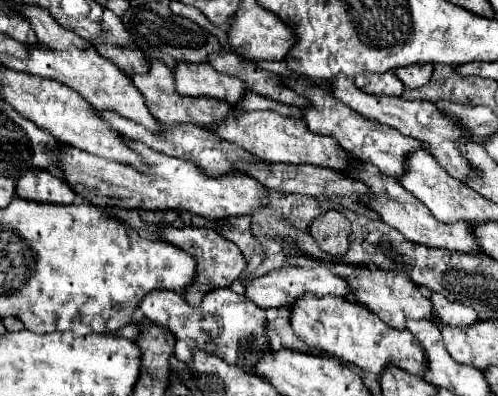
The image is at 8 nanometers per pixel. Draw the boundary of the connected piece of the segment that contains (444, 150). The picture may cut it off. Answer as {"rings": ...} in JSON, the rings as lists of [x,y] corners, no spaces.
{"rings":[[[337,77],[335,81],[331,81],[331,85],[333,85],[333,95],[339,101],[343,101],[345,105],[357,109],[357,113],[371,117],[373,121],[379,121],[383,125],[389,125],[407,137],[425,141],[429,145],[431,153],[435,155],[435,159],[443,165],[443,169],[447,169],[447,173],[451,173],[451,177],[459,179],[461,183],[467,183],[469,179],[477,177],[477,173],[471,169],[471,165],[467,165],[467,159],[459,151],[459,141],[463,137],[467,137],[467,139],[475,139],[475,137],[469,135],[467,129],[463,129],[451,113],[447,113],[445,109],[439,109],[439,105],[435,105],[431,101],[405,101],[403,97],[367,95],[367,93],[355,89],[353,81],[347,81],[347,77]]]}

